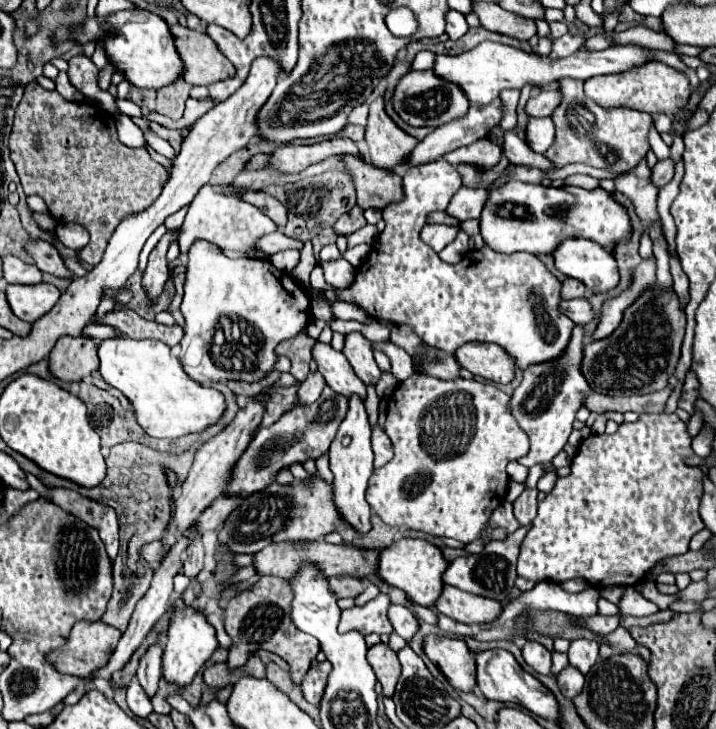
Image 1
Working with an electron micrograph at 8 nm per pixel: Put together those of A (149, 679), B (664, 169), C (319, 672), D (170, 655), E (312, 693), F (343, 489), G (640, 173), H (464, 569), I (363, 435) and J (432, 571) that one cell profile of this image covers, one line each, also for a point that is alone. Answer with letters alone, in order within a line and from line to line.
A
B
C E
D
F I
G
H
J

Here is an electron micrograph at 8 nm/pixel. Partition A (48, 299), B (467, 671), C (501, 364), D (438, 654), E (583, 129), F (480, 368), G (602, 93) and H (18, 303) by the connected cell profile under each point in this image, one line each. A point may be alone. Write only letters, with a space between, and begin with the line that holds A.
A H
B D
C F
E
G

